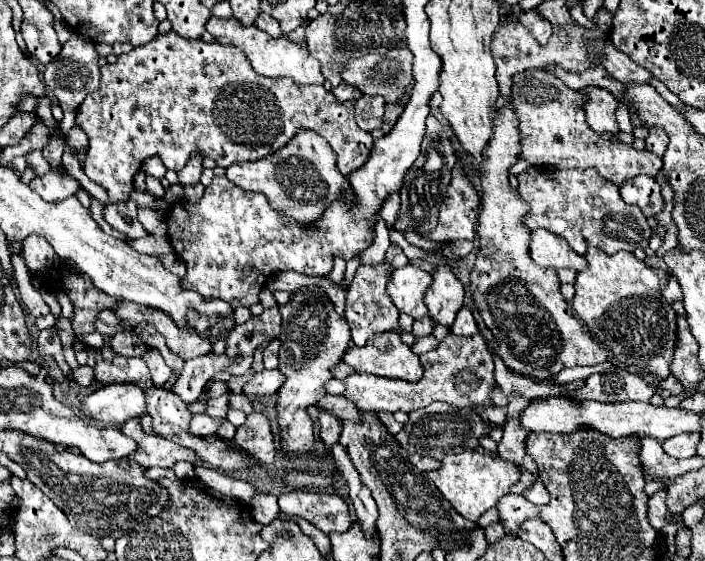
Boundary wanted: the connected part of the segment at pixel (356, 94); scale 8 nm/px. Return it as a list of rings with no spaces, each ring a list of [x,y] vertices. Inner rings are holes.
[[[340,83],[338,87],[334,87],[334,89],[332,89],[332,93],[334,93],[334,95],[336,95],[336,99],[340,99],[342,103],[360,99],[360,91],[358,91],[356,87],[350,87],[348,83]]]

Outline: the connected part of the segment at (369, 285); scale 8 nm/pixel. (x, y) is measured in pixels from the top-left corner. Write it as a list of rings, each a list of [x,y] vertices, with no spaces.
[[[386,261],[378,265],[360,265],[360,269],[356,271],[348,287],[348,299],[346,299],[346,321],[352,329],[354,345],[364,345],[374,333],[398,329],[398,309],[394,307],[386,291],[392,273],[394,273],[394,267]]]

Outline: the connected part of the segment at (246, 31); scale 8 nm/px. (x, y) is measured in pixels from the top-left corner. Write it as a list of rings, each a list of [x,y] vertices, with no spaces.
[[[212,17],[206,25],[206,29],[214,35],[214,39],[222,45],[236,45],[240,47],[246,57],[250,59],[254,71],[258,75],[264,75],[264,77],[272,77],[272,79],[278,79],[278,77],[290,77],[294,79],[294,83],[298,85],[322,85],[324,83],[324,77],[320,73],[320,63],[308,55],[306,49],[302,49],[300,45],[292,43],[288,37],[270,37],[268,33],[260,31],[258,27],[242,27],[238,23],[238,19],[230,17],[230,19],[218,19],[218,17]]]

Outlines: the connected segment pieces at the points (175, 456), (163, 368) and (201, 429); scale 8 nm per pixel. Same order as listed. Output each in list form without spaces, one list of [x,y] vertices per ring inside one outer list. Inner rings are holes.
[[[134,417],[134,419],[128,419],[124,425],[122,425],[122,433],[132,437],[136,443],[138,443],[138,449],[134,455],[130,457],[124,457],[122,459],[122,467],[128,465],[128,461],[136,461],[138,465],[142,467],[172,467],[176,461],[188,461],[192,465],[200,465],[200,457],[194,455],[194,451],[186,449],[186,447],[180,447],[168,439],[158,439],[158,437],[152,437],[152,435],[146,435],[140,427],[140,421]]]
[[[150,347],[150,349],[142,355],[142,359],[146,359],[146,365],[148,365],[148,369],[150,369],[150,377],[152,377],[154,385],[156,385],[156,387],[164,387],[164,383],[166,383],[166,381],[170,379],[170,375],[172,375],[172,371],[170,371],[170,367],[164,363],[160,351],[154,349],[154,347]]]
[[[194,415],[192,423],[190,423],[190,431],[194,435],[214,435],[218,431],[218,427],[224,423],[224,419],[212,419],[208,415]]]

